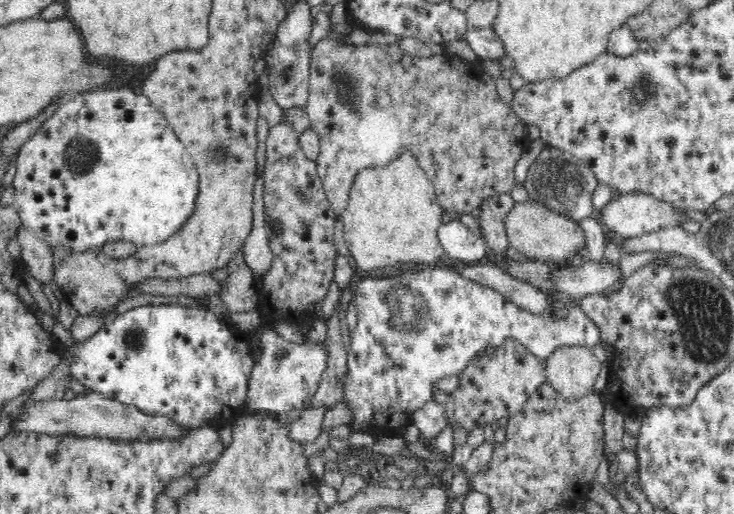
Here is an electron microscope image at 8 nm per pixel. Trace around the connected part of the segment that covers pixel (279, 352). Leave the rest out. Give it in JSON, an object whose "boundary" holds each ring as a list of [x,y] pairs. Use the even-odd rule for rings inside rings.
{"boundary":[[[268,323],[258,325],[255,330],[260,331],[261,356],[252,368],[242,412],[266,411],[282,415],[290,410],[308,408],[328,362],[328,351],[324,347],[324,341],[316,344],[298,344],[278,336]]]}

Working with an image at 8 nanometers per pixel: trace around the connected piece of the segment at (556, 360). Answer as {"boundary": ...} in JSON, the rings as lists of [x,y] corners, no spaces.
{"boundary":[[[566,345],[556,349],[544,364],[546,382],[568,399],[593,392],[601,368],[592,349]]]}

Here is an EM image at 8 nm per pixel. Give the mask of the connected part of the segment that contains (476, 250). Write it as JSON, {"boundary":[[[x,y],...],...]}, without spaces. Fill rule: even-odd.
{"boundary":[[[459,220],[442,223],[437,233],[444,252],[454,263],[480,265],[488,260],[488,248],[483,237],[471,232]]]}

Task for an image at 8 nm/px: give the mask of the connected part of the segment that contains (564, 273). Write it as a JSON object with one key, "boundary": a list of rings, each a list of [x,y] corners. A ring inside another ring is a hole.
{"boundary":[[[604,258],[600,263],[588,261],[580,268],[565,268],[554,271],[551,278],[553,292],[564,292],[571,298],[582,298],[587,293],[603,293],[608,287],[622,279],[620,266],[614,269]]]}

